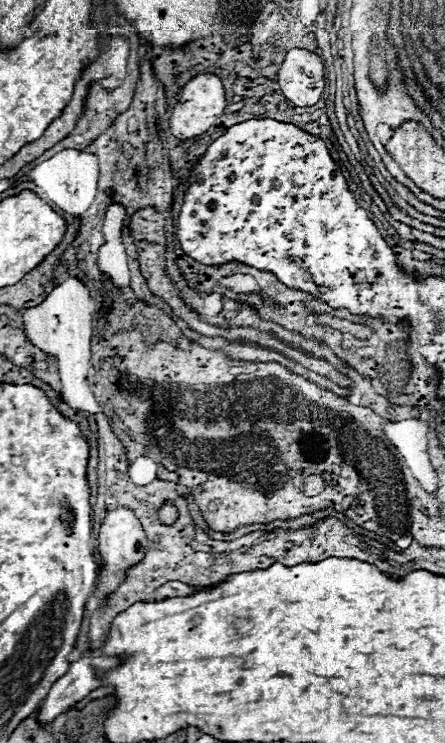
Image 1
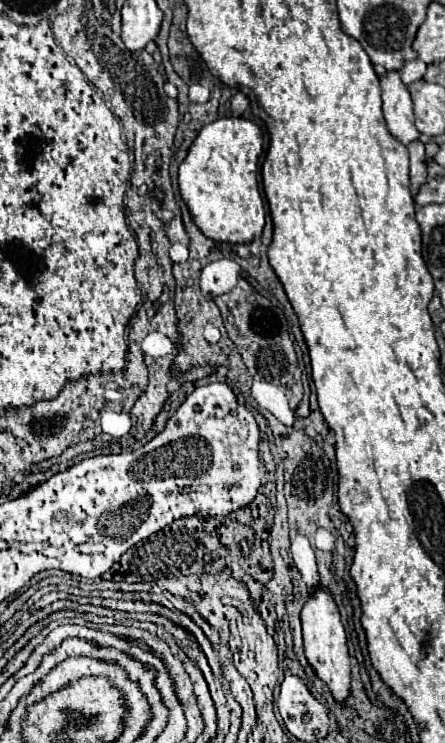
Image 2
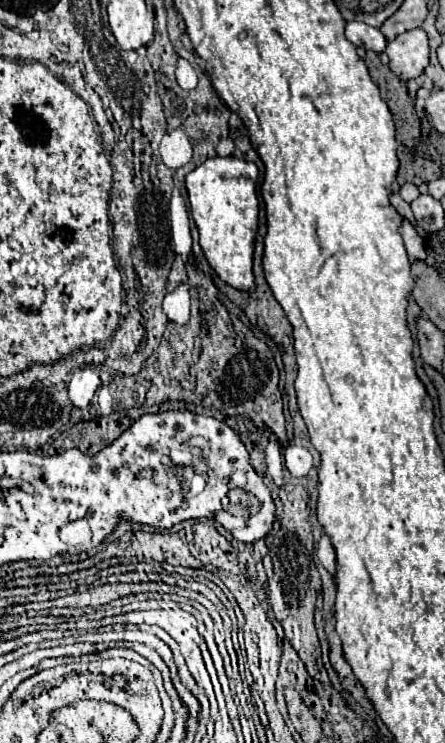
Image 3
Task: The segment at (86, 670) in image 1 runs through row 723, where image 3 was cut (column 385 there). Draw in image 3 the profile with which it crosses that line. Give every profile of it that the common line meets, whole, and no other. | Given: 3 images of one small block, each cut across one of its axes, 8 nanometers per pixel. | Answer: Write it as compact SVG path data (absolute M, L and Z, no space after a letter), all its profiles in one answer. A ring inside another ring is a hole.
M348 22L346 24L346 38L364 50L372 50L376 54L382 54L386 50L386 38L380 30L364 24L364 22Z

